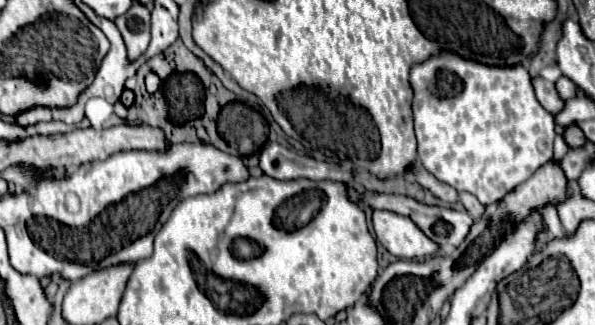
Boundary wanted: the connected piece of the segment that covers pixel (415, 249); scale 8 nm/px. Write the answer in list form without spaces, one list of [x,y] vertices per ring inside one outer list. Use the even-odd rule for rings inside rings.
[[[375,209],[373,229],[379,243],[399,259],[421,259],[437,251],[437,245],[409,217]]]

